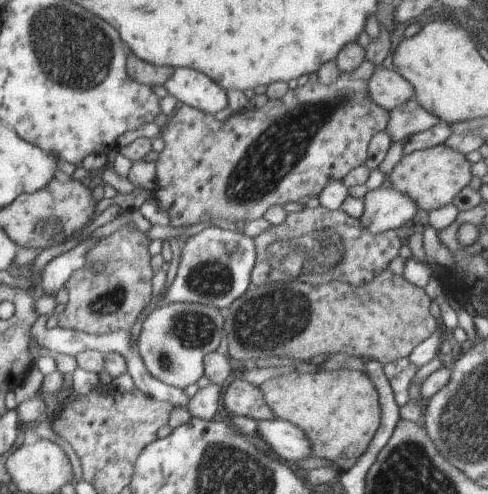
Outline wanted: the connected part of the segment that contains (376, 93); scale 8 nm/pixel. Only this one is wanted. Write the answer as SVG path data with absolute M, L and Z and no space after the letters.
M389 63L375 66L376 70L368 80L368 96L374 104L391 112L415 94L412 86L396 70L391 70Z

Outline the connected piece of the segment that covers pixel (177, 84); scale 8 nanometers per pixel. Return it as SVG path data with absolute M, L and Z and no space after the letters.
M176 67L163 85L178 102L212 115L228 106L226 91L208 75L187 67Z

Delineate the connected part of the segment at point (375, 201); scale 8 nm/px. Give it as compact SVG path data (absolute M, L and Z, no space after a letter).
M389 183L368 191L363 198L364 214L359 220L370 234L398 229L412 220L419 210L414 198L398 192Z

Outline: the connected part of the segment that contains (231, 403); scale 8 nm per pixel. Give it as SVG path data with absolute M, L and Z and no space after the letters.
M240 375L224 394L224 409L229 415L244 416L254 421L276 419L274 412L265 402L261 388L244 380Z

